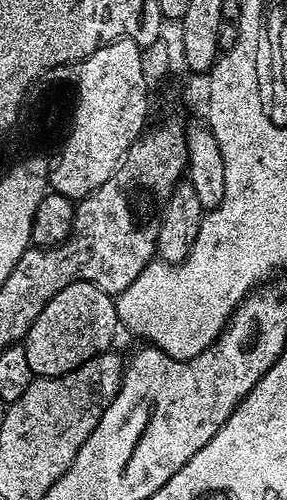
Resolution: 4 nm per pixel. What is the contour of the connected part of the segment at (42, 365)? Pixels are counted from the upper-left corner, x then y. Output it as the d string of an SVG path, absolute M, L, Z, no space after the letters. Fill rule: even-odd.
M87 282L68 284L36 316L26 334L24 345L28 352L28 368L40 378L55 378L72 372L97 354L107 353L114 342L114 333L120 330L115 299Z

